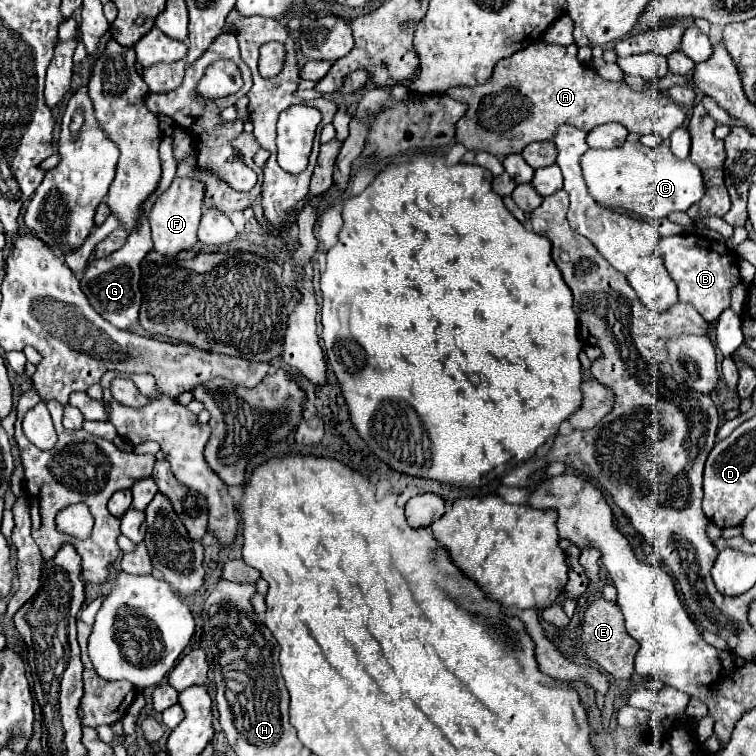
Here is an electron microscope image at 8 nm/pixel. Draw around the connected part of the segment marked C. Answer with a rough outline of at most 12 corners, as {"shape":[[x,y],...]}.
{"shape":[[605,123],[581,157],[589,195],[655,221],[703,197],[701,169]]}

